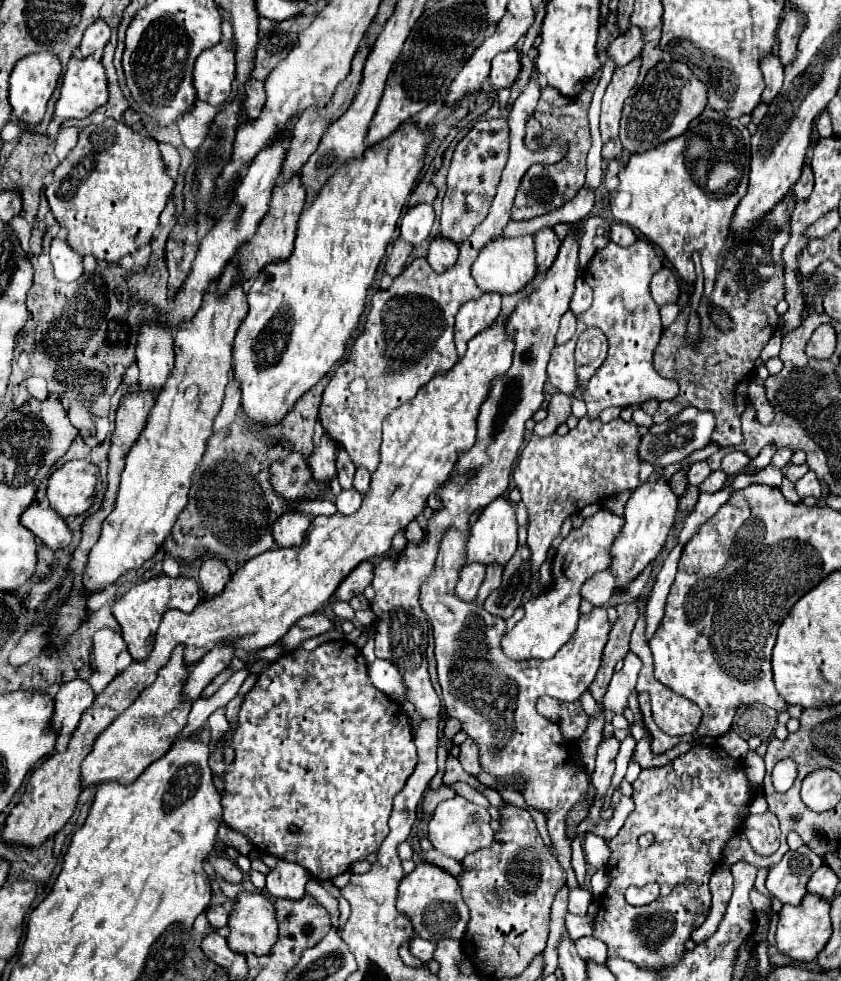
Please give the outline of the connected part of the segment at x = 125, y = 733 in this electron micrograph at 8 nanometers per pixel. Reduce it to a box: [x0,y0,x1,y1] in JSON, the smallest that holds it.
[81,646,193,786]

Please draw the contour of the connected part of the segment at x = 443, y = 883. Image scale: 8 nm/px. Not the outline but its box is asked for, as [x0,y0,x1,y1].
[397,862,469,942]

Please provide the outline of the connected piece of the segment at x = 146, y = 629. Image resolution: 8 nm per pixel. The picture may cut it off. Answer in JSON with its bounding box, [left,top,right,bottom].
[113,576,201,662]

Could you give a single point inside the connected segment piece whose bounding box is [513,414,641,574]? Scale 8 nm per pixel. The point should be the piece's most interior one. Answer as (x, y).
(559, 475)

